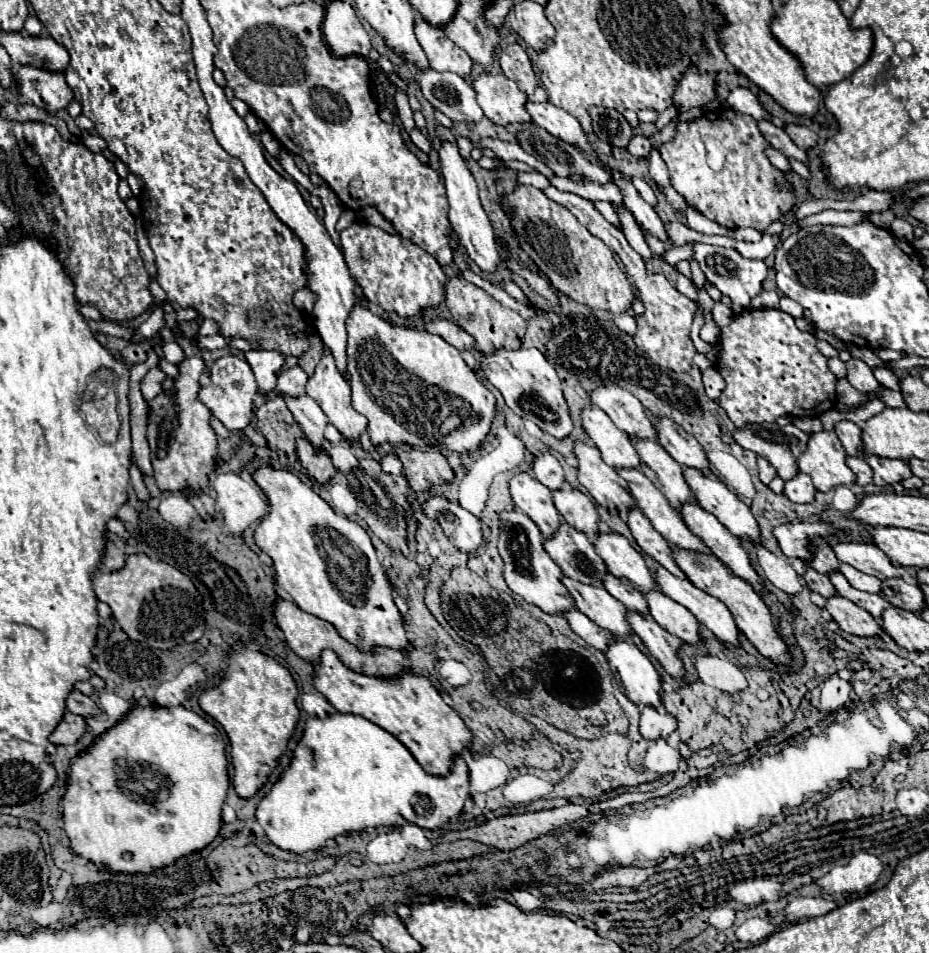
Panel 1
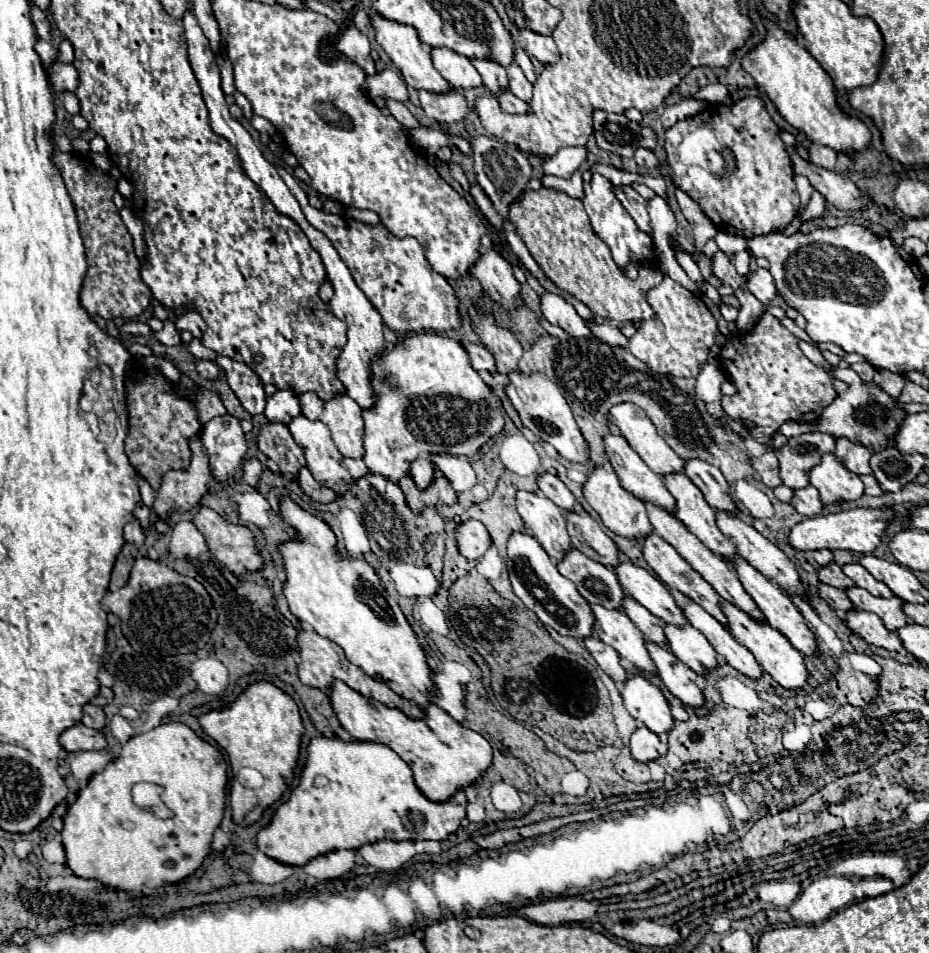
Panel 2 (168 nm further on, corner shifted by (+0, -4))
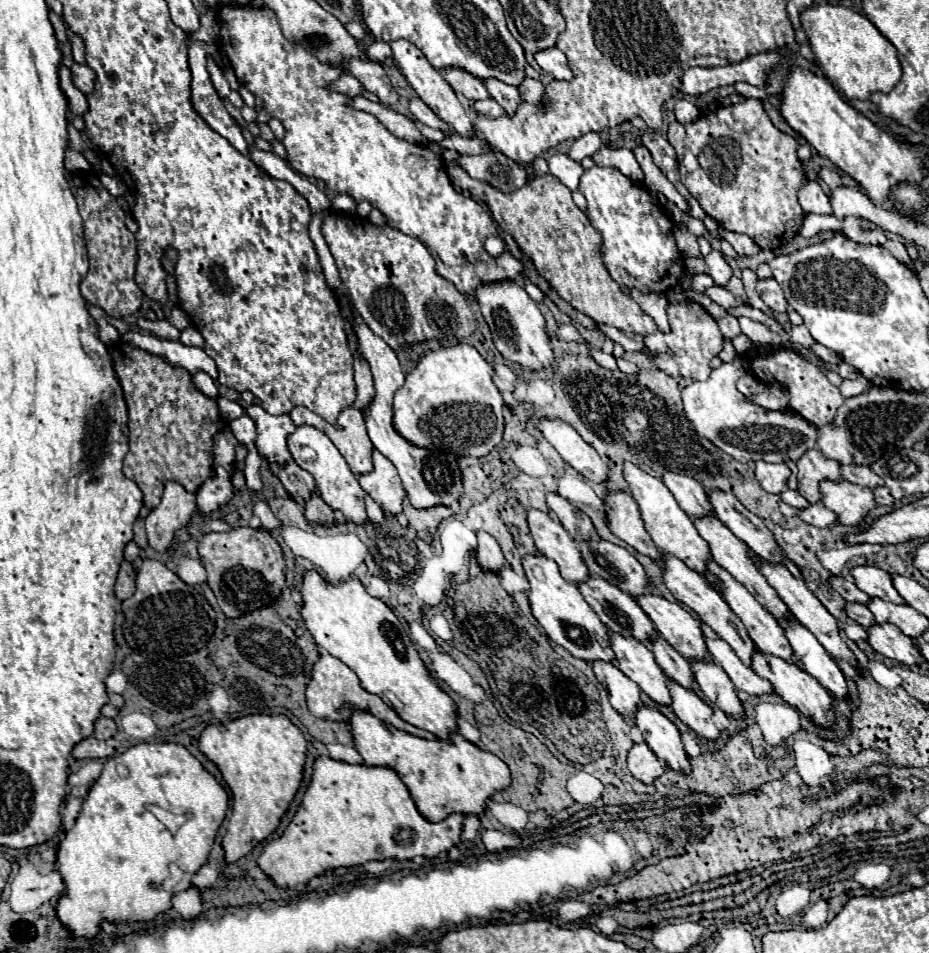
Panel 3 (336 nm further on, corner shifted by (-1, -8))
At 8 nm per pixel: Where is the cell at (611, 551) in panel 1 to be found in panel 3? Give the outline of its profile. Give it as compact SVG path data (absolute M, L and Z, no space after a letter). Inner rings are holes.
M648 594L638 598L638 606L654 622L658 634L688 662L708 662L710 652L704 642L700 622L680 604L668 602L662 596Z

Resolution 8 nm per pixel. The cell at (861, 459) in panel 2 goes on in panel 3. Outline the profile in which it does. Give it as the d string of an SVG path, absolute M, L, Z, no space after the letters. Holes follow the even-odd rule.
M856 464L842 466L842 476L844 476L844 480L848 480L852 484L860 484L864 488L878 488L884 484L884 480L878 478L868 466L856 466Z

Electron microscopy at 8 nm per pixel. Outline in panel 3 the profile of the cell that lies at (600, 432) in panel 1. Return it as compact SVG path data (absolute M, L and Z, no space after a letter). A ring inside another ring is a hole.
M630 462L624 464L624 476L626 476L626 482L630 484L632 498L638 502L638 508L640 508L640 512L642 512L642 520L644 520L646 530L648 530L648 534L652 536L654 544L656 544L662 552L680 558L688 568L692 568L692 570L696 570L698 574L706 576L708 584L710 584L714 590L718 590L720 580L718 580L712 572L708 572L708 568L706 568L706 564L712 560L710 546L708 546L708 542L698 534L698 530L694 528L692 518L690 518L684 510L680 510L678 502L674 500L674 496L670 494L670 490L664 486L664 482L658 480L658 478L654 478L654 476L650 476L650 474L646 474L644 470L636 468L636 466L630 464Z

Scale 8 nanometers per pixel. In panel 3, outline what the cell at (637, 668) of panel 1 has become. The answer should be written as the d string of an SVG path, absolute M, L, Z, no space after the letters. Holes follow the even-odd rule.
M640 706L636 712L636 726L658 760L680 774L690 774L690 762L684 752L680 732L664 714L654 708Z

